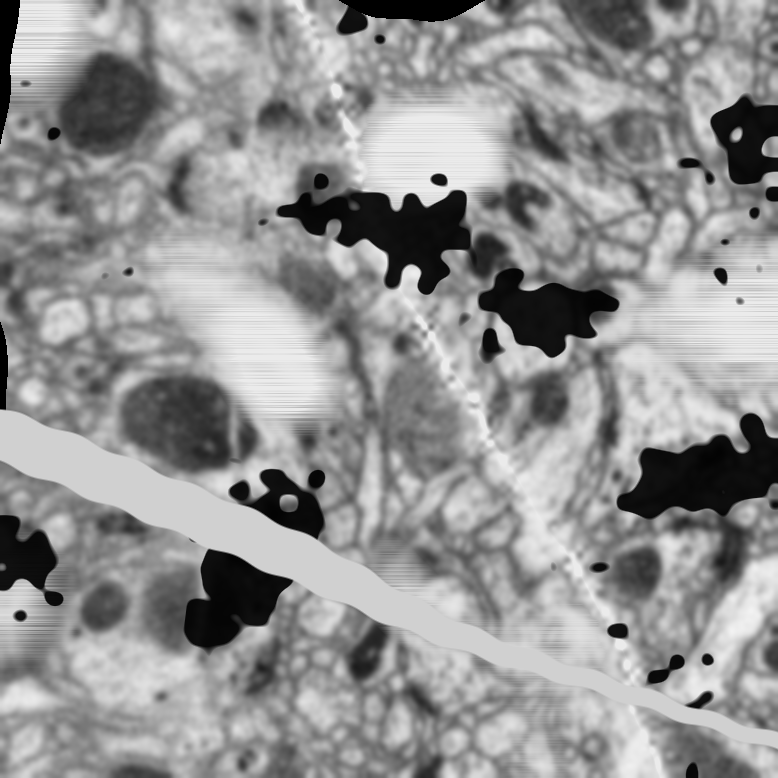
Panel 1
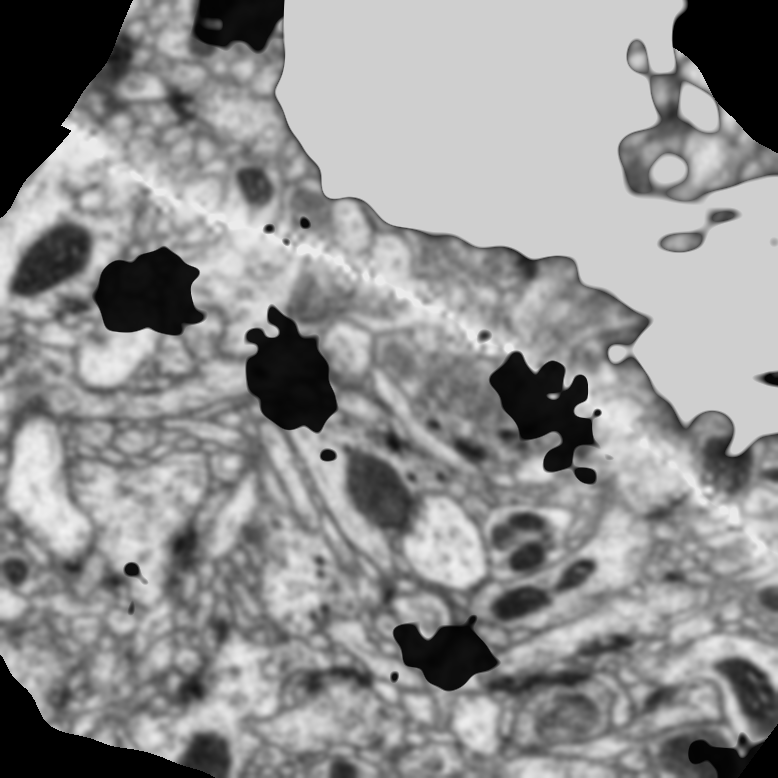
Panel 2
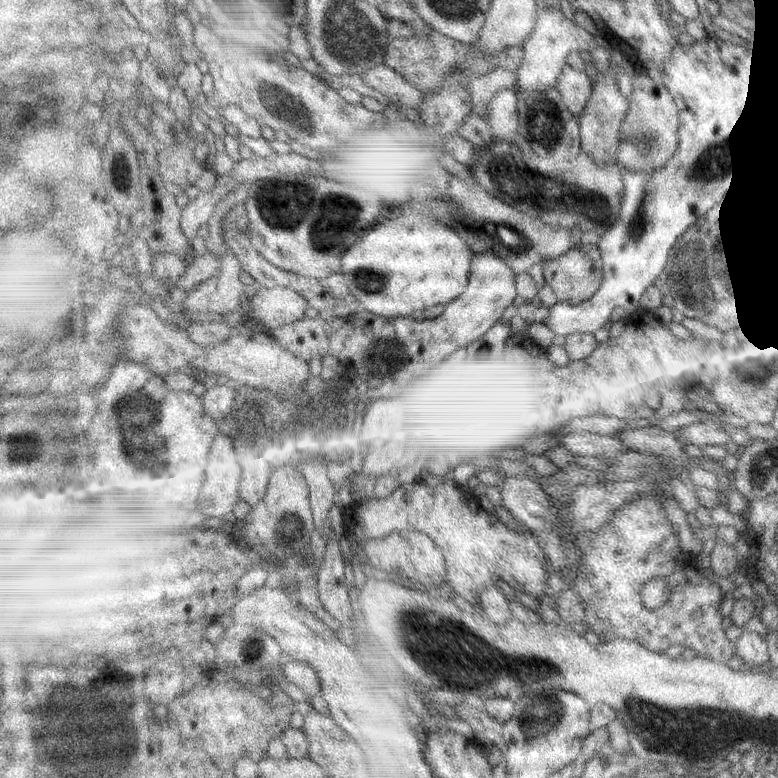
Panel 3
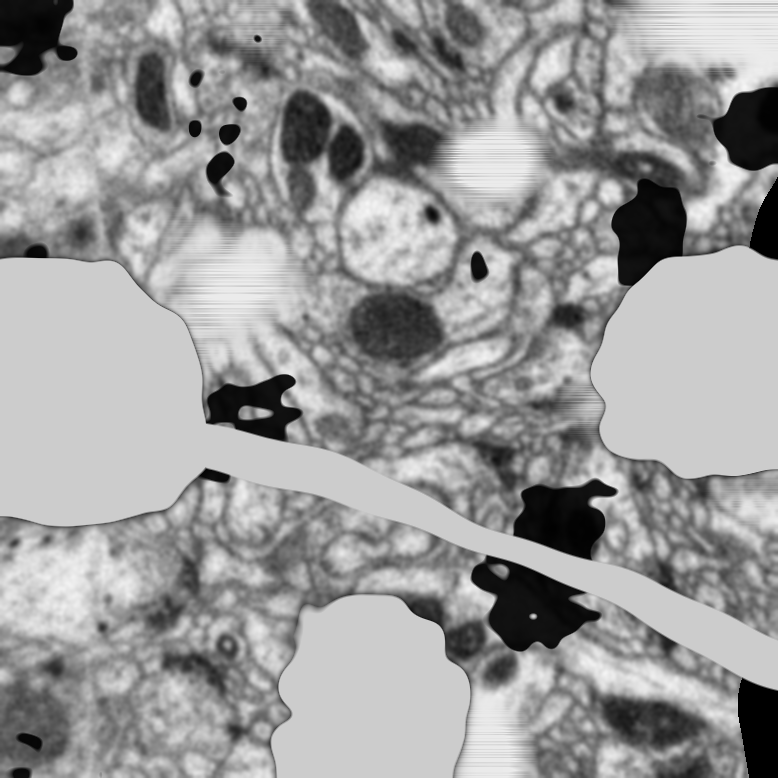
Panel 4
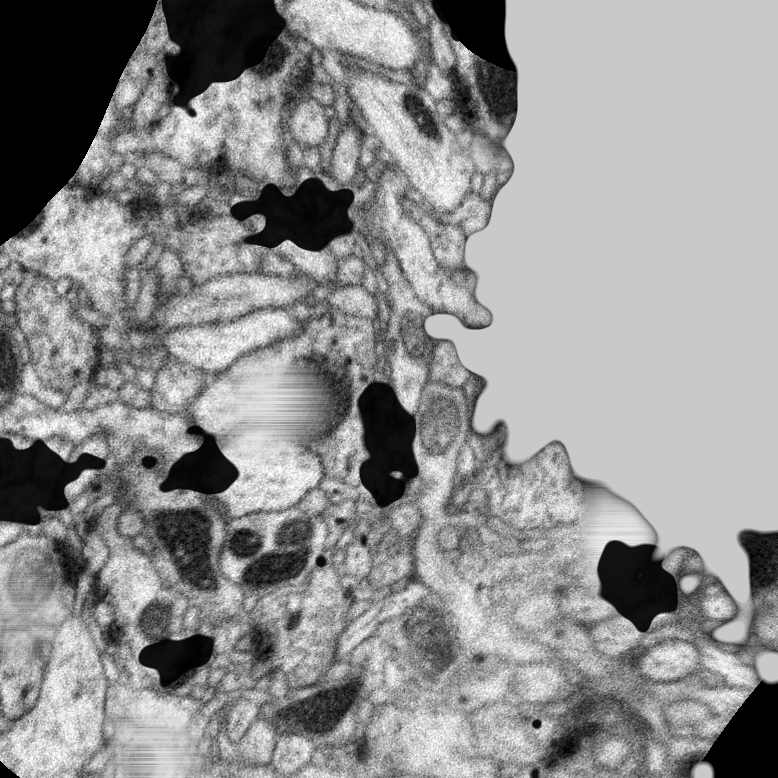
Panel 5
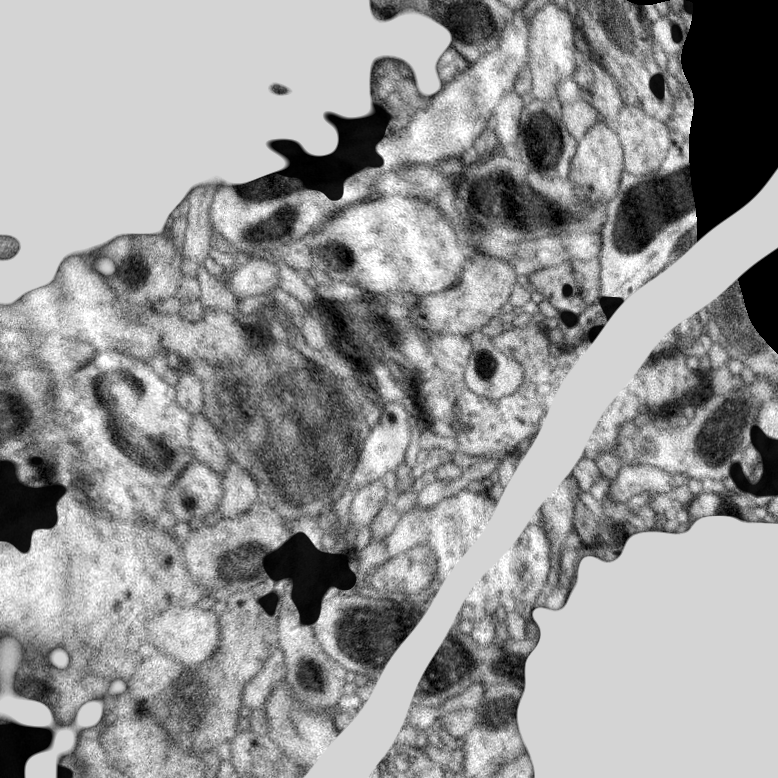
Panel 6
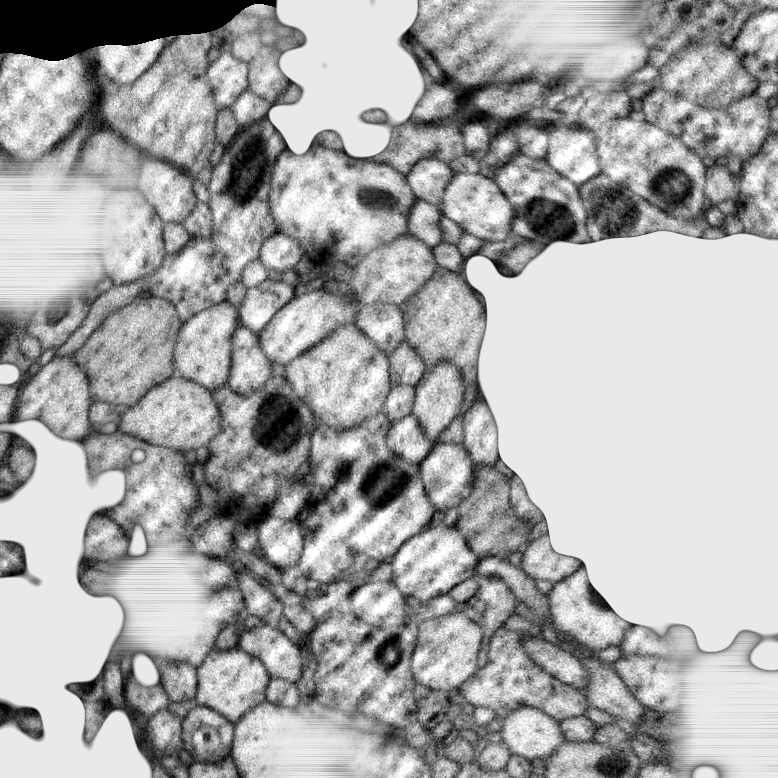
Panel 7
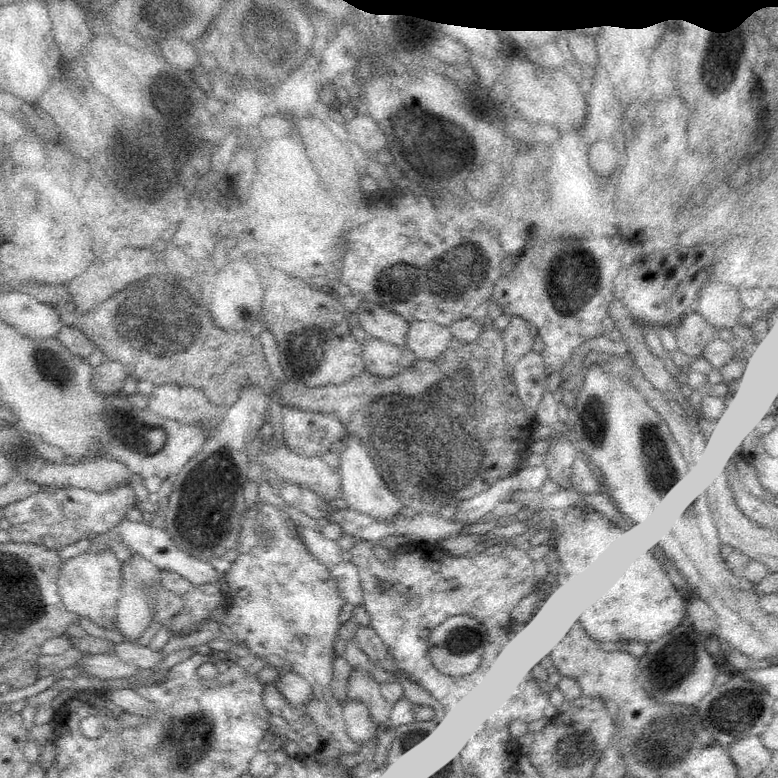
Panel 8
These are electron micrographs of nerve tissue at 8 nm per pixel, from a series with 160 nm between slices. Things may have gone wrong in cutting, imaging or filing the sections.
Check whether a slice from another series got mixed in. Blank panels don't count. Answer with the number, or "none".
7

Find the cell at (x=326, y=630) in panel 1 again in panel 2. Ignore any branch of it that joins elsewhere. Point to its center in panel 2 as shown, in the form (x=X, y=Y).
(x=350, y=229)

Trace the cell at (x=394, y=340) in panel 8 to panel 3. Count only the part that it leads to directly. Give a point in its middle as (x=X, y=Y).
(x=221, y=496)

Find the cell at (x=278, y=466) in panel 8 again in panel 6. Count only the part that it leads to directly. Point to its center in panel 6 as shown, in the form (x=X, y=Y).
(x=365, y=504)

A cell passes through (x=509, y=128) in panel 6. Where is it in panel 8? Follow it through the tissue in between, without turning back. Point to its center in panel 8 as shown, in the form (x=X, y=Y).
(x=777, y=681)

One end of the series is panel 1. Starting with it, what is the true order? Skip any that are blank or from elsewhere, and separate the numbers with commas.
1, 2, 5, 4, 3, 6, 8

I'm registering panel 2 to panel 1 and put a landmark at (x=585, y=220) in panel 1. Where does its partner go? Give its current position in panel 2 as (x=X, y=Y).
(x=504, y=639)

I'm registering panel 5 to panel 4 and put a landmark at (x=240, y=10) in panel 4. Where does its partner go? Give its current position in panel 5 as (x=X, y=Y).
(x=241, y=687)

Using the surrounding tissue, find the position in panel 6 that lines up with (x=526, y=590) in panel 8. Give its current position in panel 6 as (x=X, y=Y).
(x=430, y=317)

